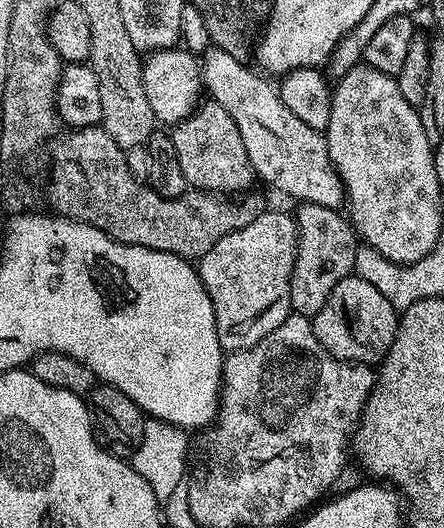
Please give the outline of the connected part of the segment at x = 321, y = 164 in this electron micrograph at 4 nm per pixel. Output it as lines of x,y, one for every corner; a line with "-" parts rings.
210,48
200,55
199,69
201,80
208,97
224,108
235,120
235,128
239,128
239,136
243,136
243,148
247,148
247,160
251,160
251,168
258,179
261,178
273,190
281,194
287,194
295,198
297,202
319,204
320,207
340,209
345,202
345,190
341,177
330,162
327,152
324,133
315,130
303,123
291,113
291,108
283,104
281,91
276,85
273,86
252,65
246,64
242,59
231,56
227,52

